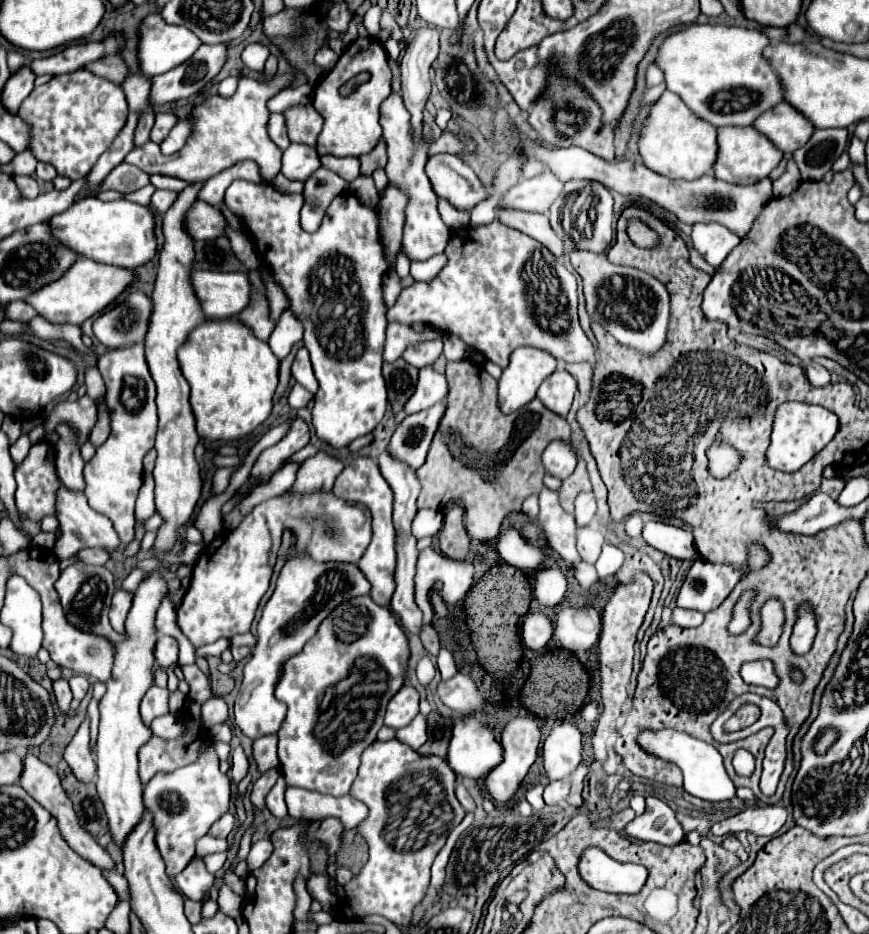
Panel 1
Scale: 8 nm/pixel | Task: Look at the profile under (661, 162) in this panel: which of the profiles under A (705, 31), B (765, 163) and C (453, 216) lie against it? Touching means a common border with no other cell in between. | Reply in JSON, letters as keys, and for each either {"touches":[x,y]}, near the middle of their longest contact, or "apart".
{"A":{"touches":[690,108]},"B":{"touches":[716,150]},"C":"apart"}

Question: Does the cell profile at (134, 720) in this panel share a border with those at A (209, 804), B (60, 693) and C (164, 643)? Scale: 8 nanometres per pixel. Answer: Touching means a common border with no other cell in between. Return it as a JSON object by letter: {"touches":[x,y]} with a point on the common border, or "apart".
{"A":{"touches":[142,797]},"B":"apart","C":{"touches":[153,651]}}

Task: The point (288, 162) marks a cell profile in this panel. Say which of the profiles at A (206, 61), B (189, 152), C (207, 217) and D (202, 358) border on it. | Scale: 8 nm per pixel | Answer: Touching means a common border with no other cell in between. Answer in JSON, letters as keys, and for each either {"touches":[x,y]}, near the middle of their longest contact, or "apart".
{"A":"apart","B":{"touches":[281,160]},"C":"apart","D":"apart"}

